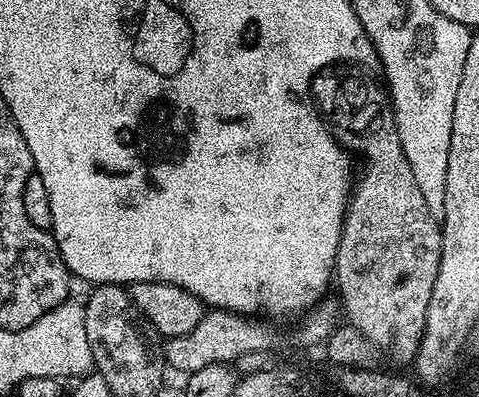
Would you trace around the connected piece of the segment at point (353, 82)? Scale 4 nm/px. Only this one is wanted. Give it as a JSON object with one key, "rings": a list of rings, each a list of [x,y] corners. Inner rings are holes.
{"rings":[[[355,64],[330,66],[313,78],[310,91],[336,141],[353,155],[361,154],[364,157],[364,167],[361,170],[359,167],[355,175],[344,213],[334,267],[334,290],[340,293],[338,306],[343,317],[344,314],[348,317],[345,318],[347,325],[358,328],[358,332],[370,340],[381,359],[411,363],[424,335],[430,292],[434,292],[434,280],[438,280],[438,264],[442,260],[441,223],[430,212],[430,208],[426,208],[426,199],[414,181],[414,172],[406,160],[406,152],[402,152],[402,140],[398,140],[390,95],[379,81],[376,83],[368,74],[371,73],[367,69]]]}

